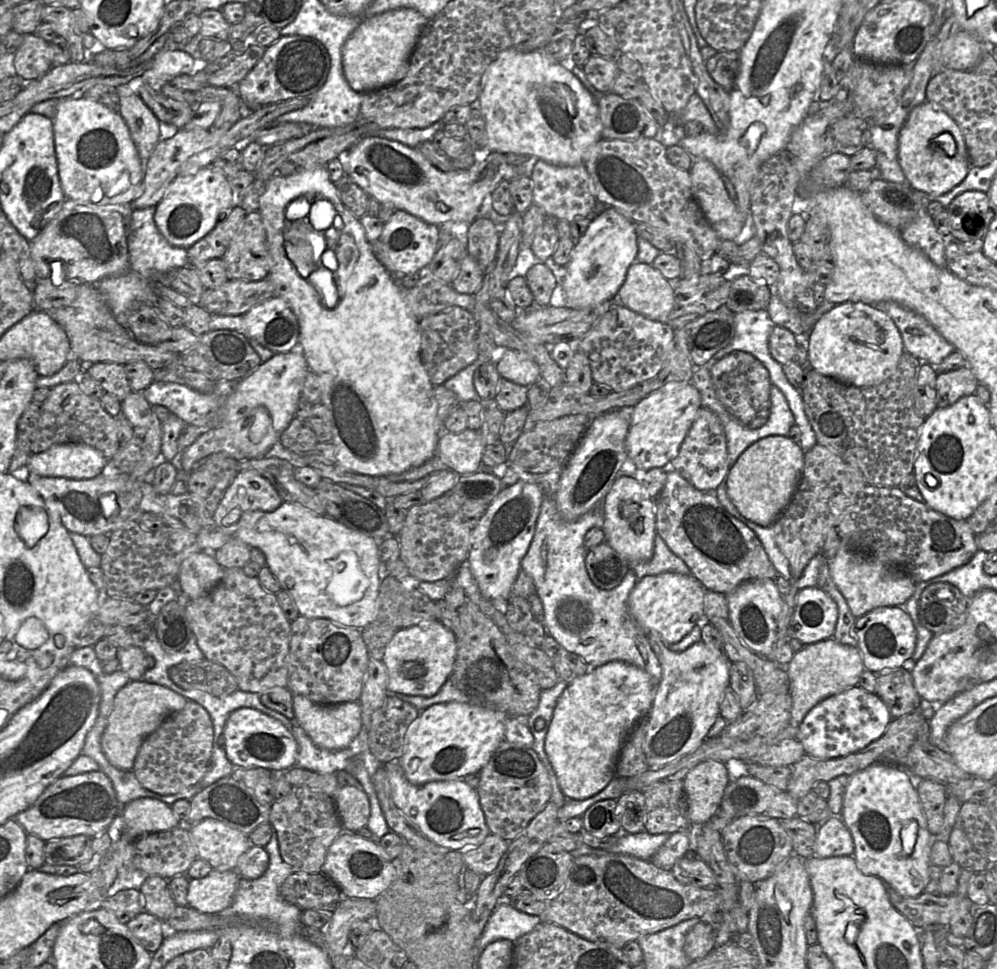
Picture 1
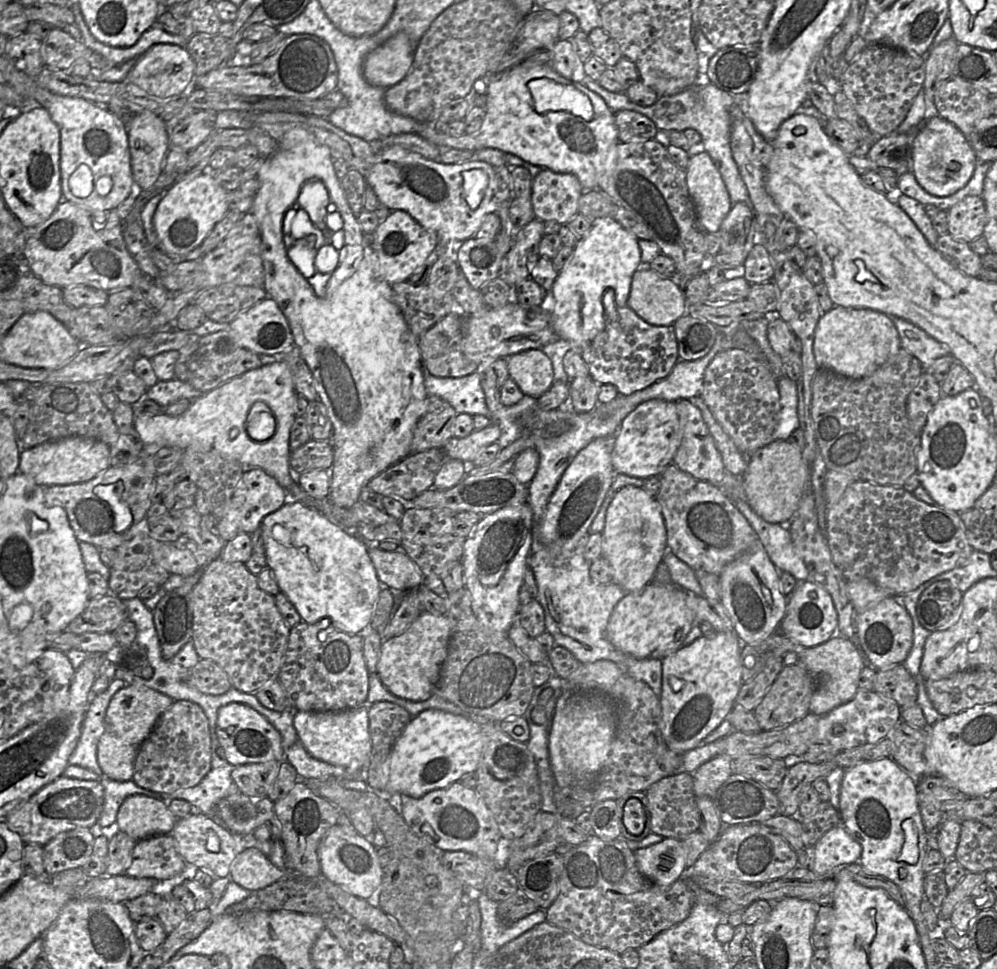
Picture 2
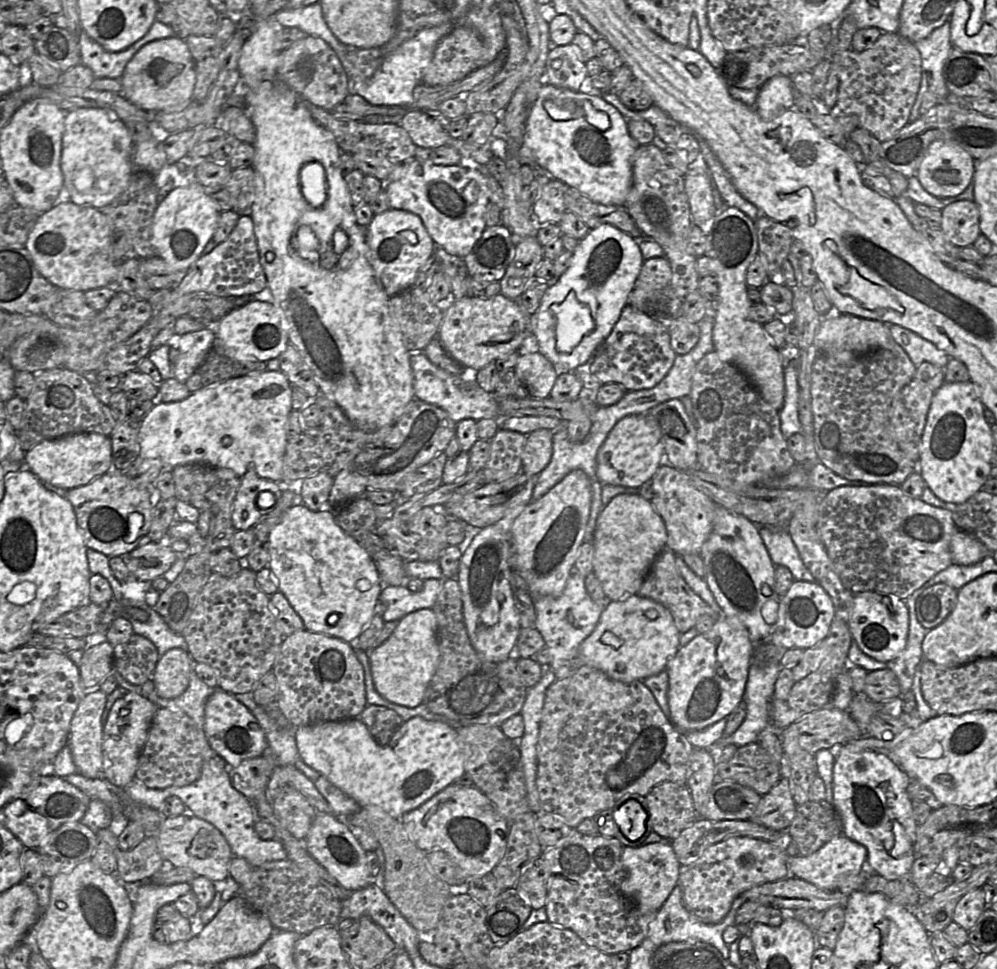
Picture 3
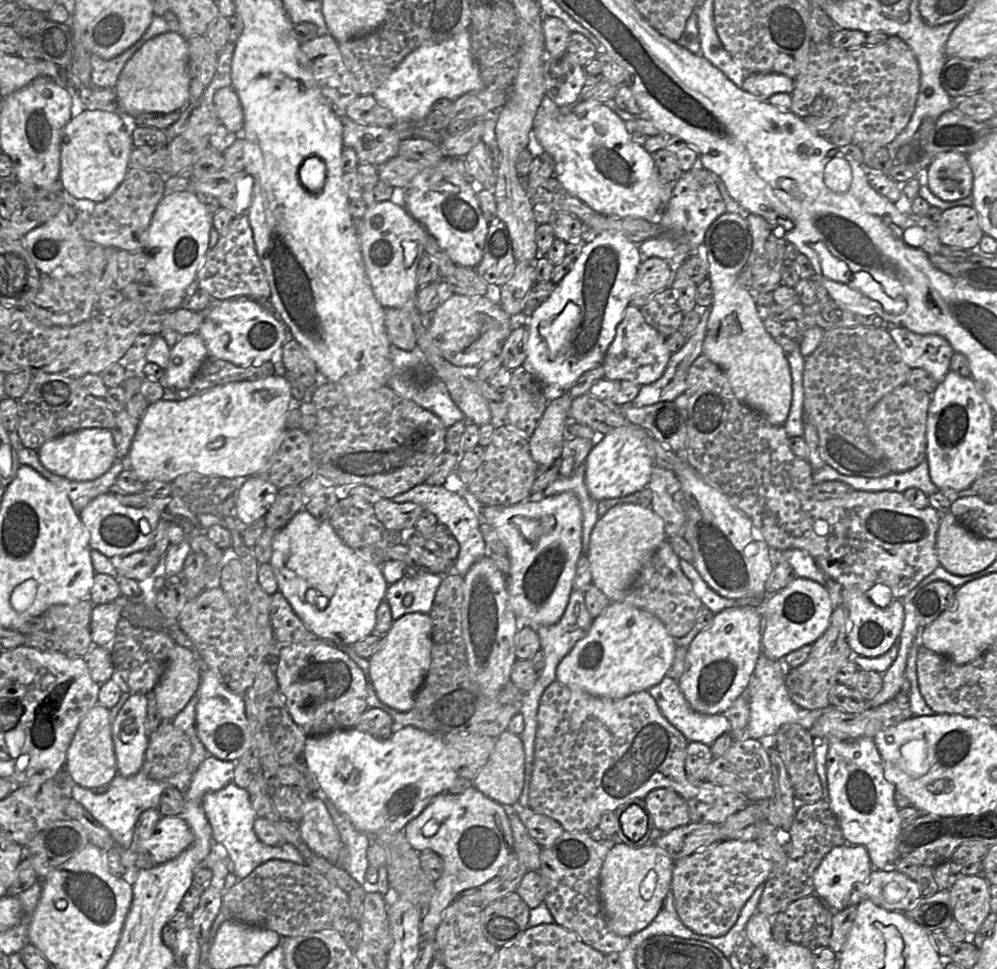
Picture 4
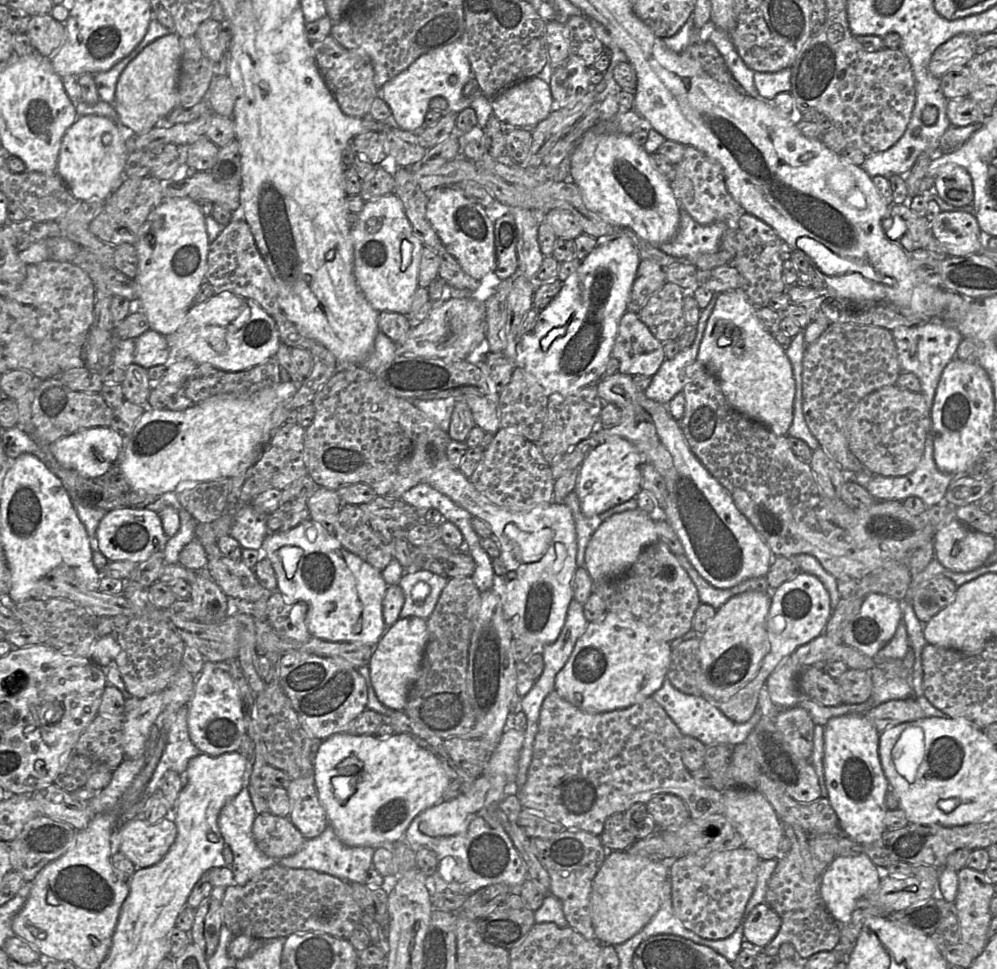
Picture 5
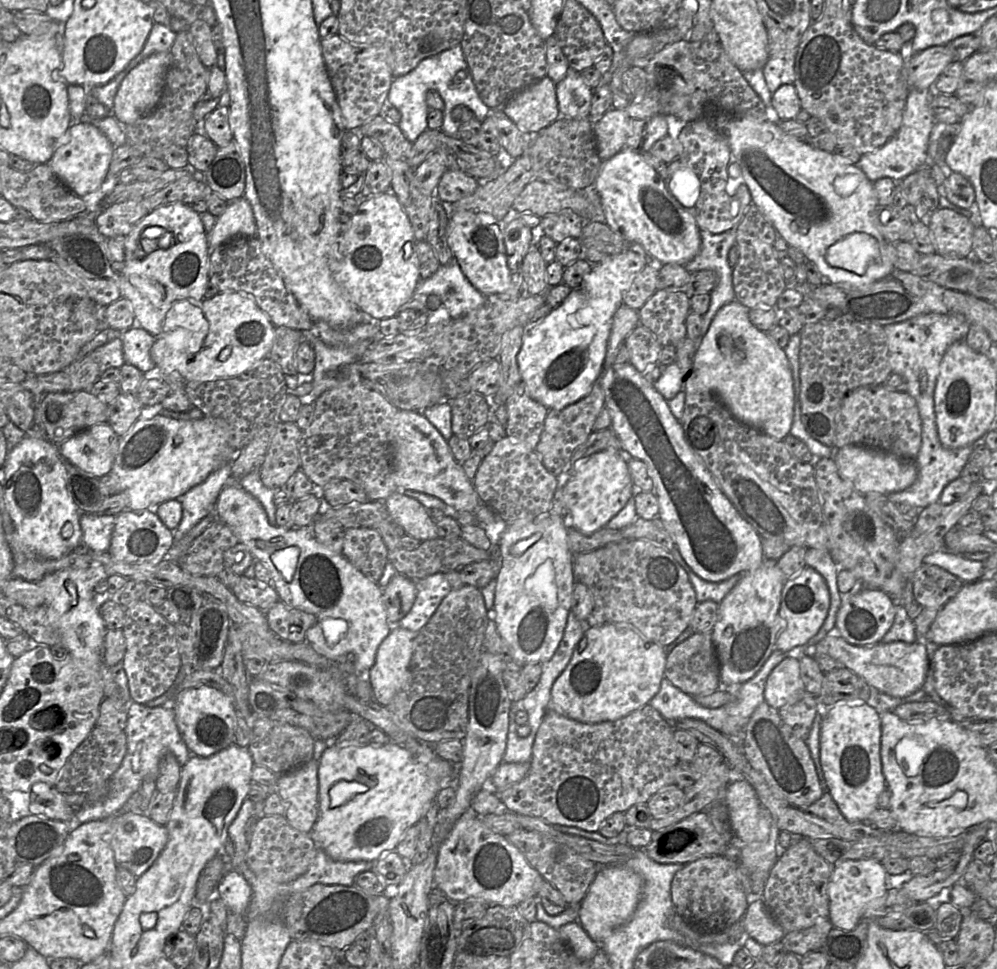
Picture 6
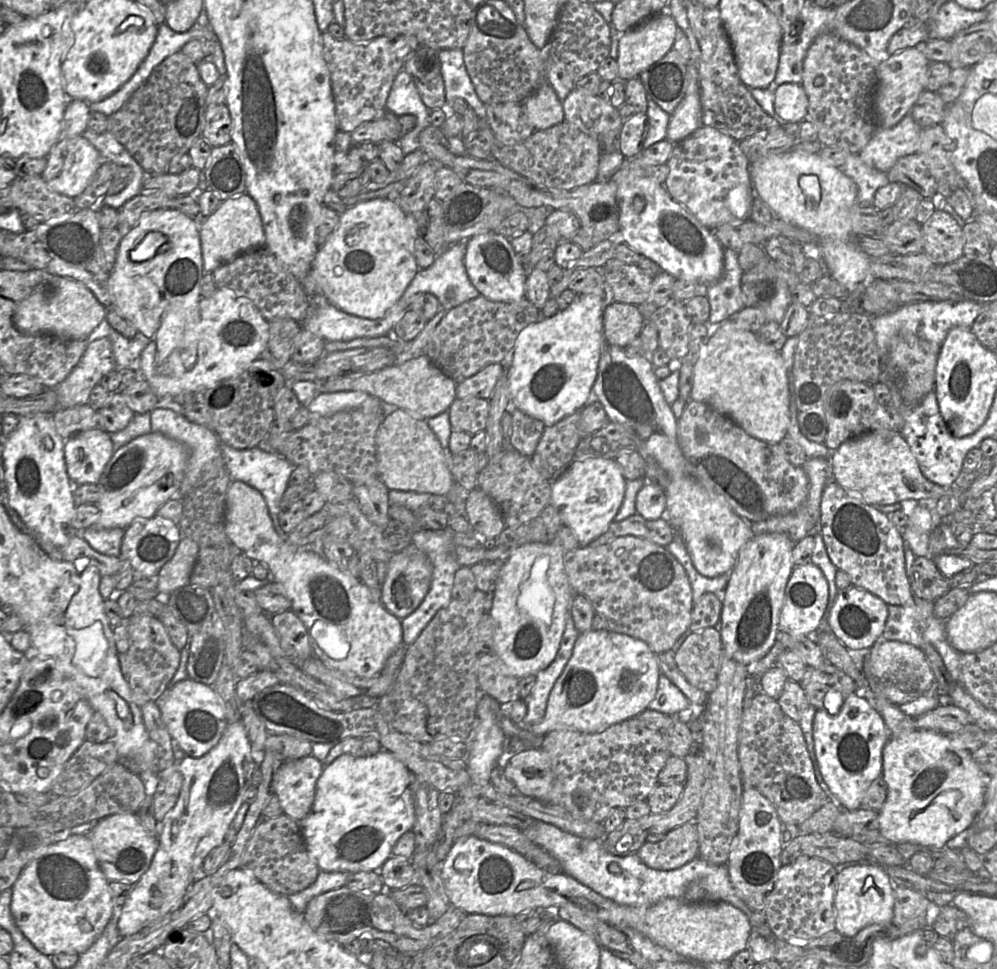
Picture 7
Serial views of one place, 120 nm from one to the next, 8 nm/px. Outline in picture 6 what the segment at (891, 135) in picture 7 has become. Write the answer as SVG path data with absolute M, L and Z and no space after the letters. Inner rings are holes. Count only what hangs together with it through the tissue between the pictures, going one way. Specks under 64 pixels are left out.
M909 88L901 125L897 132L880 148L861 155L856 165L870 181L875 182L888 177L900 182L907 175L928 165L928 139L936 123L930 107L933 92L933 90Z

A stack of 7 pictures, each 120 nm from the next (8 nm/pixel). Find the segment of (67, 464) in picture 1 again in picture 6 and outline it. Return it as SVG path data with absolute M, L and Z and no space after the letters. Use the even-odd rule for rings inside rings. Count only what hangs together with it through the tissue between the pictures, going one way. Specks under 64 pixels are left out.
M98 423L61 443L59 450L72 465L102 477L111 471L119 438L108 423Z

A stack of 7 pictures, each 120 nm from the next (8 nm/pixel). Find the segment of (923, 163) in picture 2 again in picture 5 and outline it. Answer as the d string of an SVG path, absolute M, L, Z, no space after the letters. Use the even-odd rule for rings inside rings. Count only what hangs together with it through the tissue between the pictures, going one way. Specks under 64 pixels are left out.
M953 163L941 167L941 172L935 177L934 191L949 205L964 206L974 200L971 176L965 168Z

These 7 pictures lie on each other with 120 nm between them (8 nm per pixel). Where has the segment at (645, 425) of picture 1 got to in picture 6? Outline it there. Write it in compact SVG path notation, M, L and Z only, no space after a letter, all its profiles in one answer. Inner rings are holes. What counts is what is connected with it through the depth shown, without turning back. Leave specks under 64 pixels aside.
M614 448L580 459L569 478L563 480L562 488L573 527L584 535L591 535L604 528L638 491L629 473L627 455Z

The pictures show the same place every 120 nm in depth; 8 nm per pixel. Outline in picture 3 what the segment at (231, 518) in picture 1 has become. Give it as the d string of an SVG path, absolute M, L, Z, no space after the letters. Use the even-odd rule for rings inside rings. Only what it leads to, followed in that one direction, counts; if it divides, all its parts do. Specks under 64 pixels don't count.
M250 470L241 477L241 484L235 496L232 522L236 530L253 528L258 520L274 508L259 508L256 499L260 492L272 492L276 501L282 495L279 483L259 476L255 471Z

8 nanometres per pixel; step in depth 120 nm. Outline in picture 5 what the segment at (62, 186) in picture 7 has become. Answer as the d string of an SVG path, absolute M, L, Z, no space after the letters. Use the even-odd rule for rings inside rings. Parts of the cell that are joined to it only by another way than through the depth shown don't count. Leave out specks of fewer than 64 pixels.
M82 116L62 138L56 172L80 201L106 200L125 180L125 164L131 152L116 123L105 116Z

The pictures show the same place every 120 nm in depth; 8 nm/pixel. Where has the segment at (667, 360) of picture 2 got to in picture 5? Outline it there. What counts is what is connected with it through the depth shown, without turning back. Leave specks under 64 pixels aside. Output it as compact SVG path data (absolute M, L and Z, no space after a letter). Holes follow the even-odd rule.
M627 310L620 319L611 356L619 361L619 371L623 374L654 376L665 360L663 343L657 340L636 312Z

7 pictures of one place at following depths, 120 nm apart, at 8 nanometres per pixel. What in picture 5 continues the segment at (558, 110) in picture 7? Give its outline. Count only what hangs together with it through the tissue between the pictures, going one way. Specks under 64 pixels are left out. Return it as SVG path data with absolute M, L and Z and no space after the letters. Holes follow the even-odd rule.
M548 73L545 77L534 77L513 84L493 98L494 115L508 127L524 129L534 128L546 119L552 111L553 97L549 85Z

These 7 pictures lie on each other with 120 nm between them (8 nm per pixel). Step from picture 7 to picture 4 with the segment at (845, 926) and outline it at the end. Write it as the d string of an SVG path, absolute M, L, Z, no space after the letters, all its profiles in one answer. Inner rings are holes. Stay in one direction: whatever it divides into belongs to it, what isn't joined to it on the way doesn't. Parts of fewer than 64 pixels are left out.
M848 843L836 846L824 857L814 873L814 894L818 895L832 911L841 911L849 906L849 897L855 885L864 882L873 869L865 847Z

